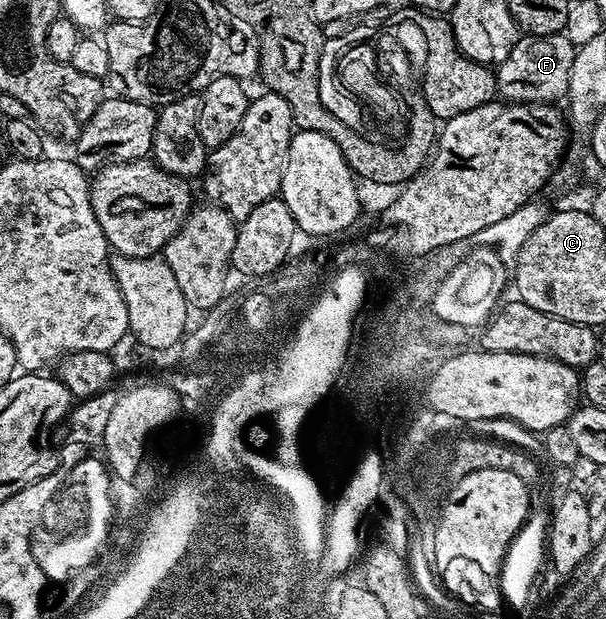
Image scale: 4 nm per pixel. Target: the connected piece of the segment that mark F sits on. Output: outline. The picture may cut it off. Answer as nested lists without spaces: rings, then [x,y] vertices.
[[[564,32],[545,36],[531,34],[518,36],[509,55],[496,68],[498,96],[514,104],[521,102],[552,104],[558,102],[557,99],[562,100],[568,91],[576,48]]]

